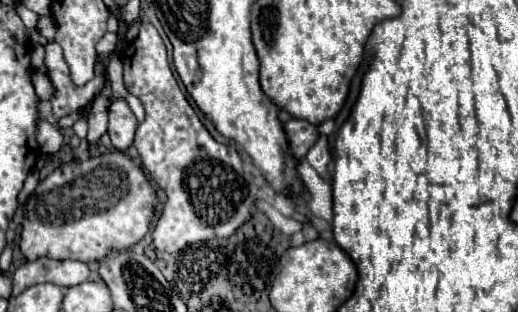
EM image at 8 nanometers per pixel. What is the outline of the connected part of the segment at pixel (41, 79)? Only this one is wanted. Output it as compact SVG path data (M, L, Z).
M32 72L32 84L40 102L52 98L52 82L48 82L48 76L44 72Z

